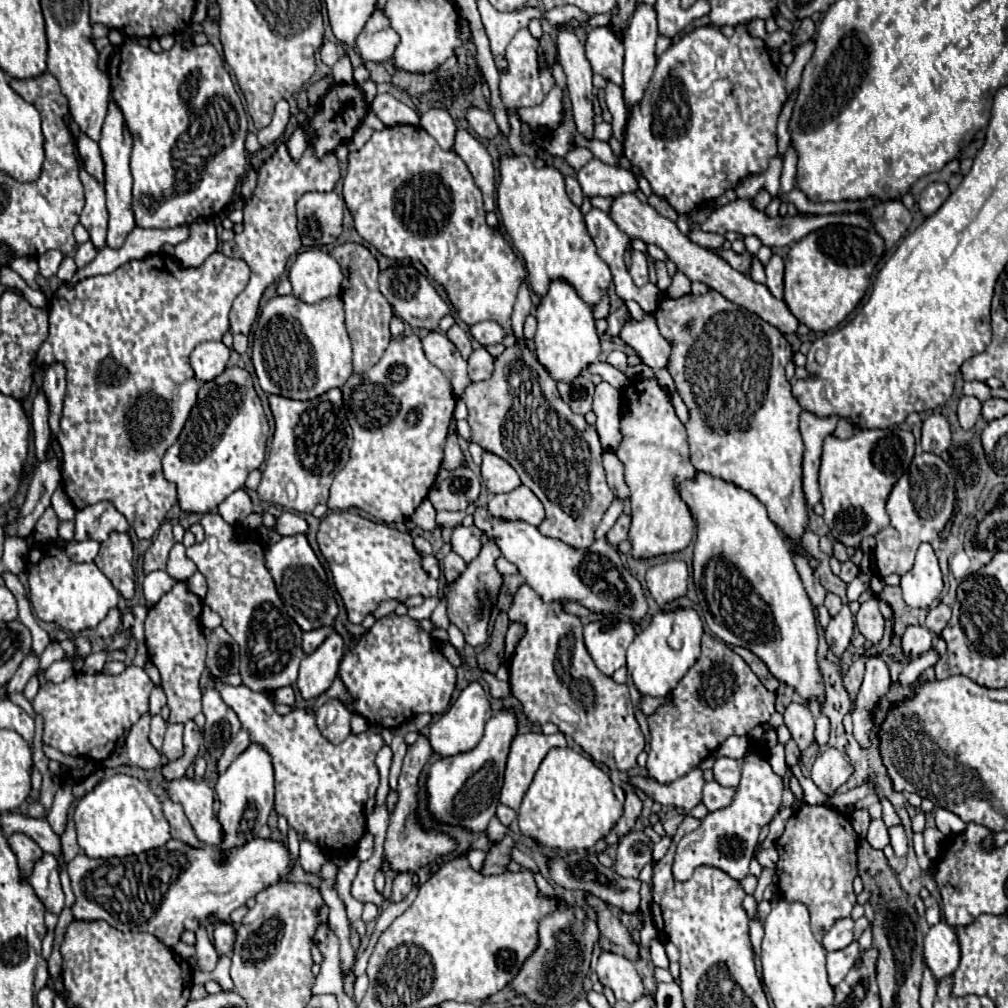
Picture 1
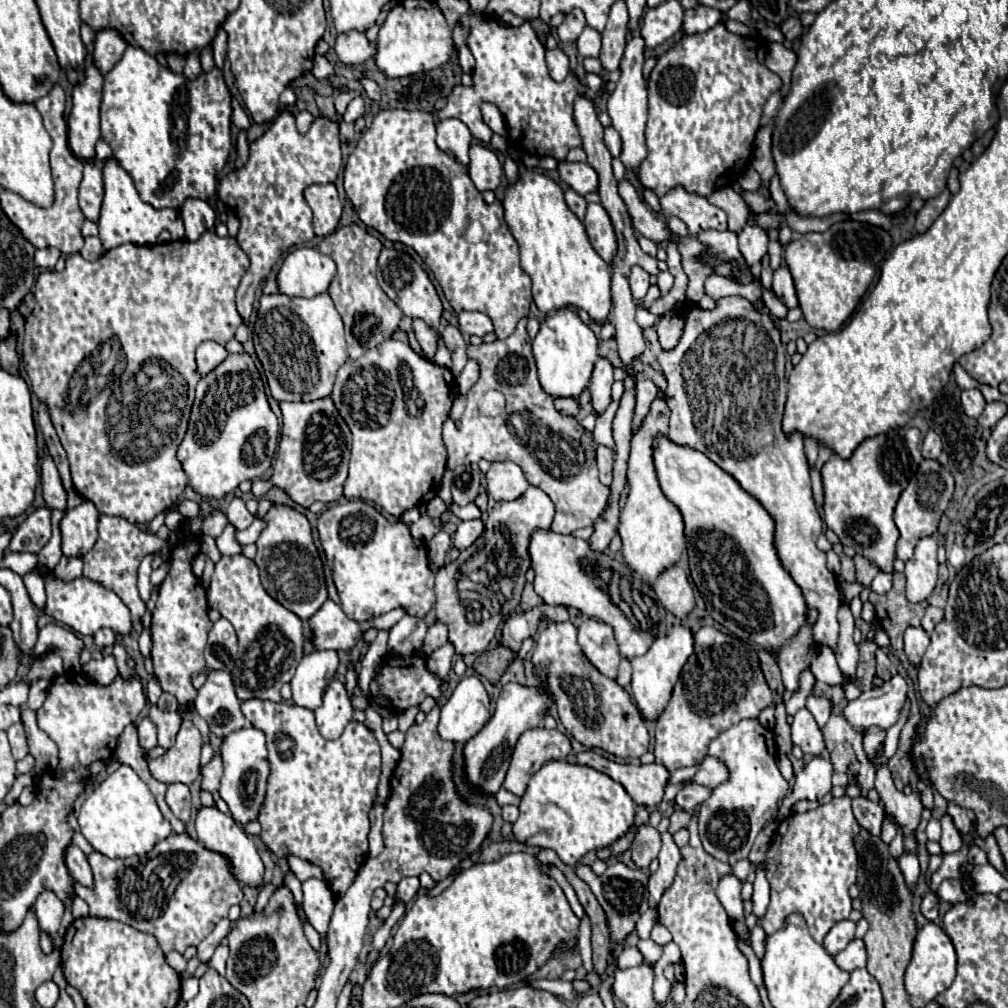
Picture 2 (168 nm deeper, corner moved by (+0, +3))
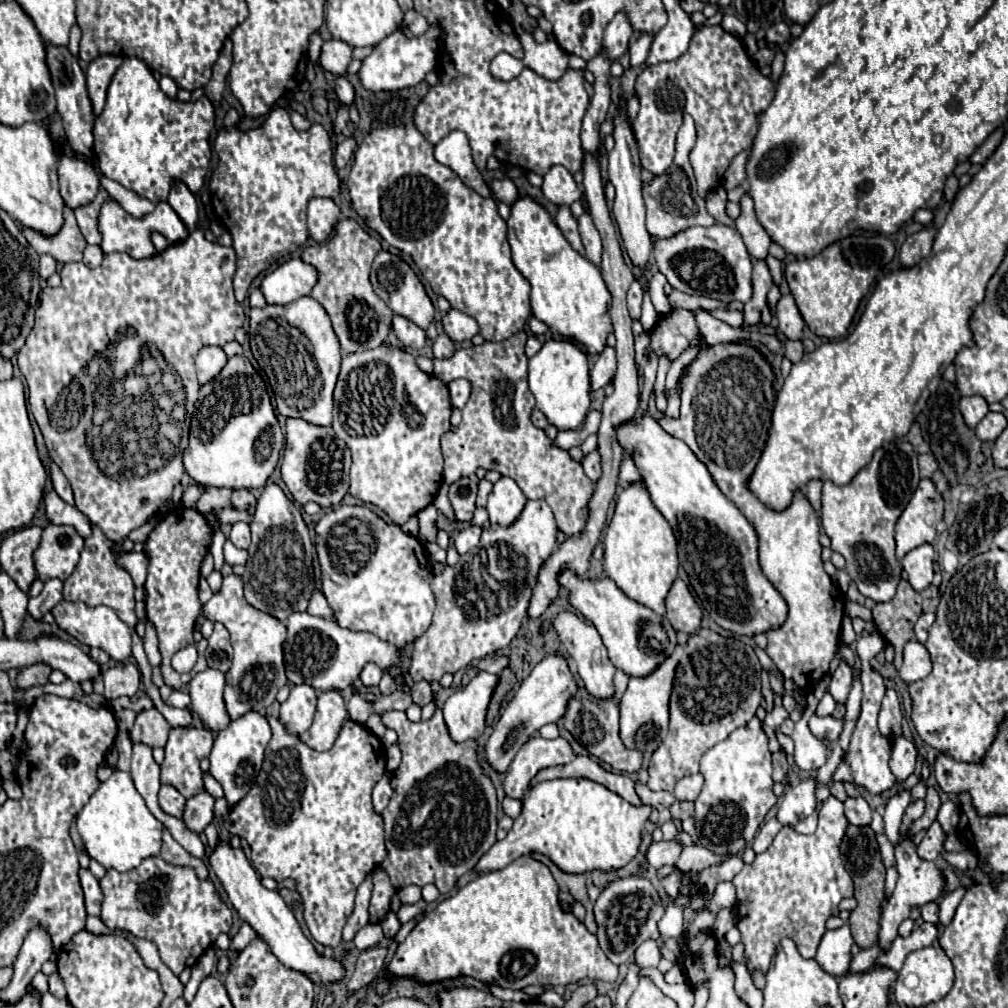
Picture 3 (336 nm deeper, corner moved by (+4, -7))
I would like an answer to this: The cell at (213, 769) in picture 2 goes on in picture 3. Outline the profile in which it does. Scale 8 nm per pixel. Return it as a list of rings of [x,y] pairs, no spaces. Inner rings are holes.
[[[201,792],[187,800],[181,820],[191,832],[201,834],[213,822],[213,802],[215,802],[213,796],[207,792]]]

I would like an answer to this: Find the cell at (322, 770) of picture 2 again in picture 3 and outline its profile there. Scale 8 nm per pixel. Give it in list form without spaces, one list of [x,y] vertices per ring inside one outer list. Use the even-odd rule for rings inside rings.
[[[267,718],[273,738],[265,750],[263,768],[255,786],[251,786],[251,792],[231,808],[225,828],[229,834],[247,840],[251,846],[251,864],[261,876],[269,876],[275,882],[285,878],[295,880],[295,890],[301,896],[303,916],[311,936],[323,946],[337,948],[343,942],[341,930],[353,912],[357,886],[387,858],[383,818],[371,804],[371,790],[385,774],[383,742],[369,732],[367,726],[347,720],[339,730],[333,748],[317,752],[301,742],[299,736],[287,734],[277,718]]]

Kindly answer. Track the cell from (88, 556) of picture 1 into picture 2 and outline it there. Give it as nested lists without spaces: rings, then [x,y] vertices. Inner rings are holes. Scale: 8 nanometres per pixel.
[[[63,556],[59,560],[59,564],[55,566],[55,576],[61,580],[73,580],[79,578],[83,574],[83,558],[75,556],[75,558],[67,558]]]

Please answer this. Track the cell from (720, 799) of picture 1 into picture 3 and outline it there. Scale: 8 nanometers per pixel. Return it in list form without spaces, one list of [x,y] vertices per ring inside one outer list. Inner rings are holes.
[[[639,782],[635,784],[635,792],[639,792],[639,798],[643,800],[643,804],[649,804],[657,810],[665,810],[677,802],[671,792],[653,792],[645,784],[639,784]]]

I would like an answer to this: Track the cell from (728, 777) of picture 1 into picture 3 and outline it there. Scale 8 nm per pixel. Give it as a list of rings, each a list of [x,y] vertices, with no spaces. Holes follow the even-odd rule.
[[[693,774],[693,776],[687,776],[687,778],[681,778],[675,788],[673,788],[673,796],[677,800],[695,800],[699,796],[703,788],[703,776],[701,774]]]

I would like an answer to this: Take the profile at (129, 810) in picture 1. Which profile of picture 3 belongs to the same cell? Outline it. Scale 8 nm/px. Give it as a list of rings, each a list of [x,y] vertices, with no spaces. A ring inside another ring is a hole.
[[[115,770],[105,782],[101,782],[101,786],[77,814],[77,830],[89,856],[107,870],[133,870],[141,864],[141,860],[157,856],[161,850],[163,824],[145,806],[145,800],[133,786],[129,772]]]

